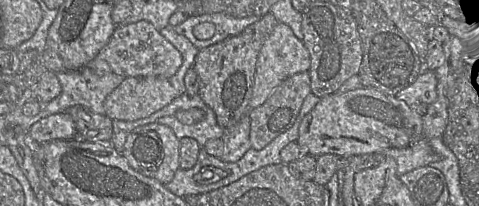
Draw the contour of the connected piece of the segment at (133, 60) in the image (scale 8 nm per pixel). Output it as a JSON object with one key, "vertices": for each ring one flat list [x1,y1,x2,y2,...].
{"vertices":[[148,21,116,25,108,43,85,67,97,75,108,73,127,77,157,76,170,79,182,65,181,53]]}

